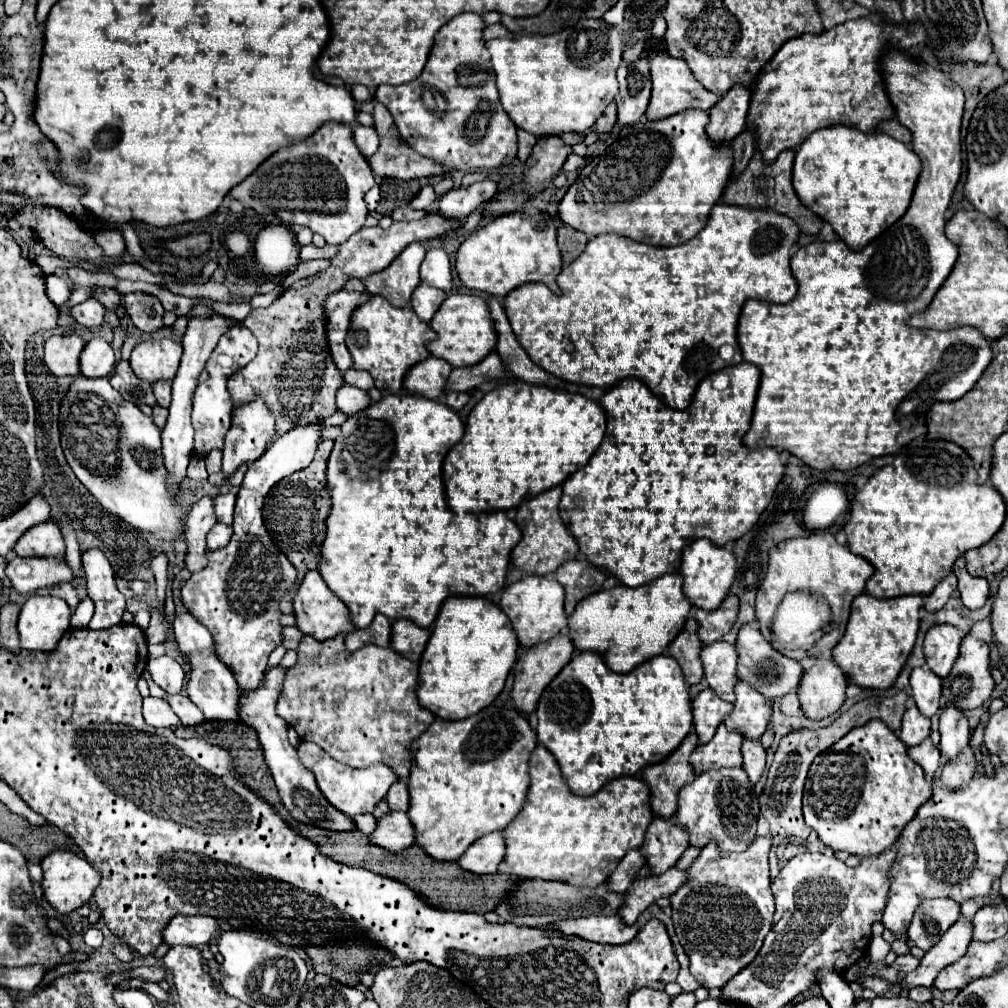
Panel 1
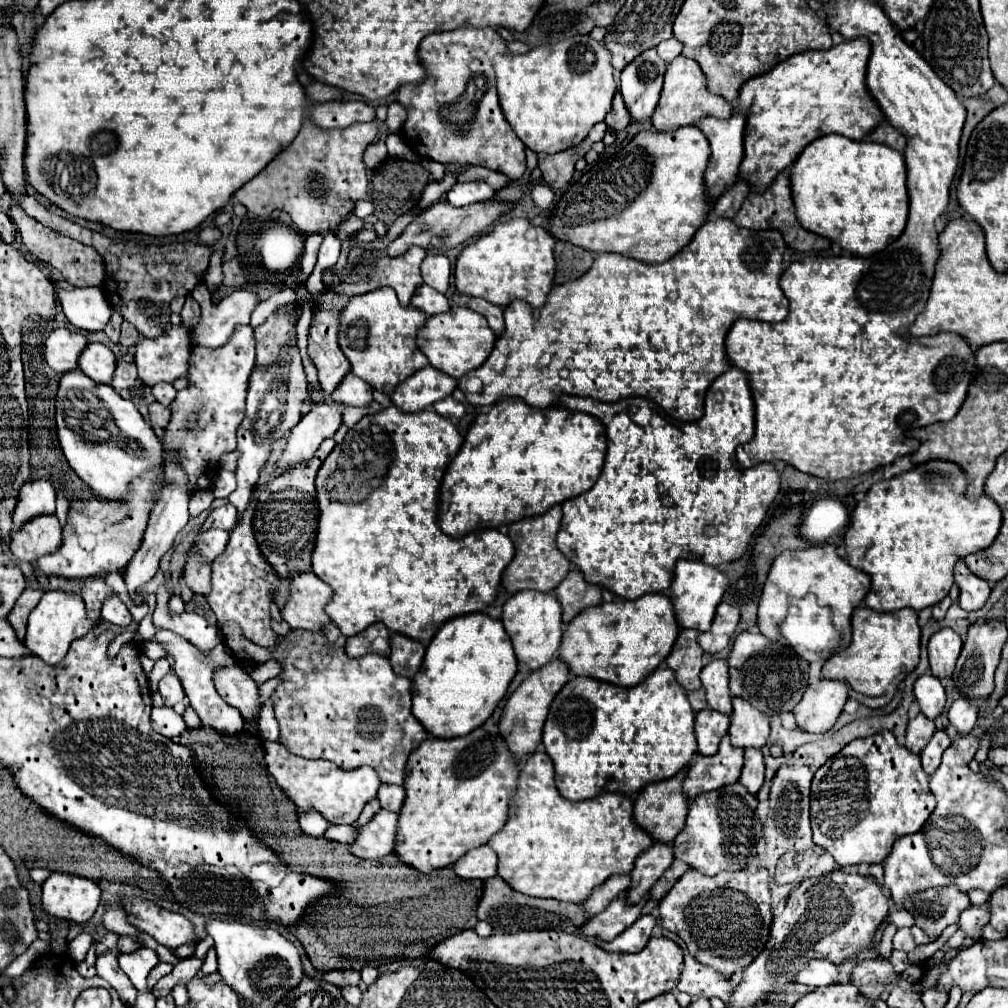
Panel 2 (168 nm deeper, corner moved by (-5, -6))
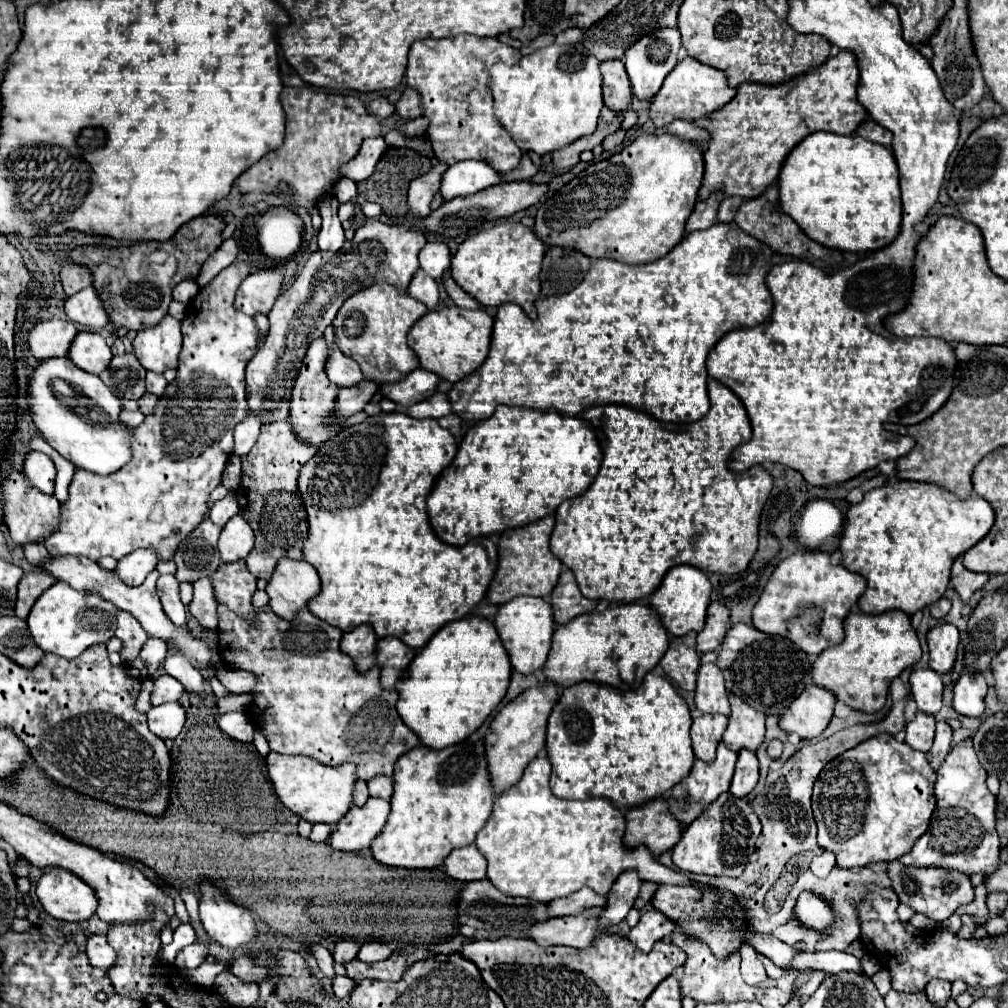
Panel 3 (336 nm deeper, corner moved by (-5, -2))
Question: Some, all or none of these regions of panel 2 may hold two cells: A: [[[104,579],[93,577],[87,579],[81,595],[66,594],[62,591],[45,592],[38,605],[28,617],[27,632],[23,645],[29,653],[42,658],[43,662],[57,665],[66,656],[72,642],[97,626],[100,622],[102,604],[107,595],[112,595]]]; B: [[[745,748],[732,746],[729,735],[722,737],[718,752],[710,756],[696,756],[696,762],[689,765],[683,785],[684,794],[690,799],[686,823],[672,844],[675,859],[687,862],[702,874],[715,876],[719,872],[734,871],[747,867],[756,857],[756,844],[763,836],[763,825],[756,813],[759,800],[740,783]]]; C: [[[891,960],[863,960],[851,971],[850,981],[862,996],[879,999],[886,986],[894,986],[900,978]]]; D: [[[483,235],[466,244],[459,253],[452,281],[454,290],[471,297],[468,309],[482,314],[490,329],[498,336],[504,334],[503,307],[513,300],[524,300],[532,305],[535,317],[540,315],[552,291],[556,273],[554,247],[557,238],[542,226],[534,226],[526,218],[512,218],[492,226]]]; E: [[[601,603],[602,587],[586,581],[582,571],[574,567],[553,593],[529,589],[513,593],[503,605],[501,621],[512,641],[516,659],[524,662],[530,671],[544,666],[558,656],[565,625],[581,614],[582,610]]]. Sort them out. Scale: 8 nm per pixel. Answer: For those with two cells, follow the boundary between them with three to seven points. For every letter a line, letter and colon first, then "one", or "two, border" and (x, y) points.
A: two, border (81, 595), (85, 605), (86, 616), (96, 624)
B: two, border (738, 781), (703, 791), (690, 800)
C: one
D: two, border (471, 297), (481, 297), (502, 307)
E: two, border (554, 593), (561, 606), (561, 619), (565, 624)

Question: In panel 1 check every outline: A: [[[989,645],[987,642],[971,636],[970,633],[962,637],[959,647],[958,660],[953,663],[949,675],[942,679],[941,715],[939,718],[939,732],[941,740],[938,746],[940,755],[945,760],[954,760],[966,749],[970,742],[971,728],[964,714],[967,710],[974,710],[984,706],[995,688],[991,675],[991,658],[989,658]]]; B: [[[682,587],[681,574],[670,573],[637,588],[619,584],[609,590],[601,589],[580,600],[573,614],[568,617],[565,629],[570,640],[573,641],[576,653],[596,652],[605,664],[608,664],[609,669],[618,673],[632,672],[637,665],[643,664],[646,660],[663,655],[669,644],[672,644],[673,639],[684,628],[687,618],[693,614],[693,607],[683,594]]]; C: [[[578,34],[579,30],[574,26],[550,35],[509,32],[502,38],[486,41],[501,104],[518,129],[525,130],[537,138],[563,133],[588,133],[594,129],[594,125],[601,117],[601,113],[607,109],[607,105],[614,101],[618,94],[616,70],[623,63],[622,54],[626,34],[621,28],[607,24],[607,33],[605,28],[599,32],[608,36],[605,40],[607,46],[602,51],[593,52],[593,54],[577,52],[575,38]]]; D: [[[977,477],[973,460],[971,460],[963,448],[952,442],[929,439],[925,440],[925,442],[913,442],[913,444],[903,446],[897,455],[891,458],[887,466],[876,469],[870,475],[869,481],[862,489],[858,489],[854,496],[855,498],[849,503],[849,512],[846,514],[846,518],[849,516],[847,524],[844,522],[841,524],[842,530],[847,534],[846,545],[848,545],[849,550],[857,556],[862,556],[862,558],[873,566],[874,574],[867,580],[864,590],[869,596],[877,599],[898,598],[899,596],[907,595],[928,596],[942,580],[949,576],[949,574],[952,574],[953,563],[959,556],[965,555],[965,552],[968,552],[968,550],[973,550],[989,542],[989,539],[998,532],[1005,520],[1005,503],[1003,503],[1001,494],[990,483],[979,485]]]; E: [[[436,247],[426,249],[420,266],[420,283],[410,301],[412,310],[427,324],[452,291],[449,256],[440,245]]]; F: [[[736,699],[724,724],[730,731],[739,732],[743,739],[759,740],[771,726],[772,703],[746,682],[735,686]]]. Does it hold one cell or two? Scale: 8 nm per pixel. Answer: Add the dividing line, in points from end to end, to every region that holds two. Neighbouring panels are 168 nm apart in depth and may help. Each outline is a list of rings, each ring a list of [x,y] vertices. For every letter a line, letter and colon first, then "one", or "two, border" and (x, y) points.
A: two, border (941, 708), (947, 704), (953, 704), (964, 712)
B: one
C: one
D: one
E: two, border (420, 283), (433, 285), (448, 294)
F: one

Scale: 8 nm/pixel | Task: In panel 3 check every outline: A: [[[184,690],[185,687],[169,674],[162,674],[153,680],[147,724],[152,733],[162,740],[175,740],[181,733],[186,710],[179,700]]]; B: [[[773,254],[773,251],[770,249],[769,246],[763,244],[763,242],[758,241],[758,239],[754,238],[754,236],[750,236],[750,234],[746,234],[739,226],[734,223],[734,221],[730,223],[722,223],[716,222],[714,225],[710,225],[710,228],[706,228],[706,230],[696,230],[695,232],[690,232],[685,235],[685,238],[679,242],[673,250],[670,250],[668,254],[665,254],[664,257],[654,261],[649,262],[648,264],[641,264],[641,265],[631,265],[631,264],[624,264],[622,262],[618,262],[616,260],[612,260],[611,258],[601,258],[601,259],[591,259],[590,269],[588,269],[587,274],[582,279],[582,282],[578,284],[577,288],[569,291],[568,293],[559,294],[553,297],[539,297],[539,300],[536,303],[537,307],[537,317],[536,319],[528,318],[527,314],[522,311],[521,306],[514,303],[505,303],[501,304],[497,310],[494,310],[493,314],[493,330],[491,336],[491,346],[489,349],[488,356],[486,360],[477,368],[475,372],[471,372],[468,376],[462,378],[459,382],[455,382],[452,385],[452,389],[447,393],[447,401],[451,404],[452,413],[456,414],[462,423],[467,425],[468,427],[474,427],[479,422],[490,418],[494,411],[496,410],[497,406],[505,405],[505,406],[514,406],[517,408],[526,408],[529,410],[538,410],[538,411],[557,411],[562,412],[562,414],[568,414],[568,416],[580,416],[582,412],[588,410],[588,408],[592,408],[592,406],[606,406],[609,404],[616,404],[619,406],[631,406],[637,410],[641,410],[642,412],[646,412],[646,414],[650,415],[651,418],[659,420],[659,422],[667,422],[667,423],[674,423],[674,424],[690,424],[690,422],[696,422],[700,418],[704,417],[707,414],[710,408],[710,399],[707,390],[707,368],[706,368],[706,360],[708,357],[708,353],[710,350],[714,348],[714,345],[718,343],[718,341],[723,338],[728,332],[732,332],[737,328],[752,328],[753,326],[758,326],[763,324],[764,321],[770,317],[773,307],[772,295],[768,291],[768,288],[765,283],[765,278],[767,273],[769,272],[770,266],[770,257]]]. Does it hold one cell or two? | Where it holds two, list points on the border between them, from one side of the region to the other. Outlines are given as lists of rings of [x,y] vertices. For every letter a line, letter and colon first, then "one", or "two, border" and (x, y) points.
A: two, border (178, 701), (168, 701), (151, 707)
B: one

